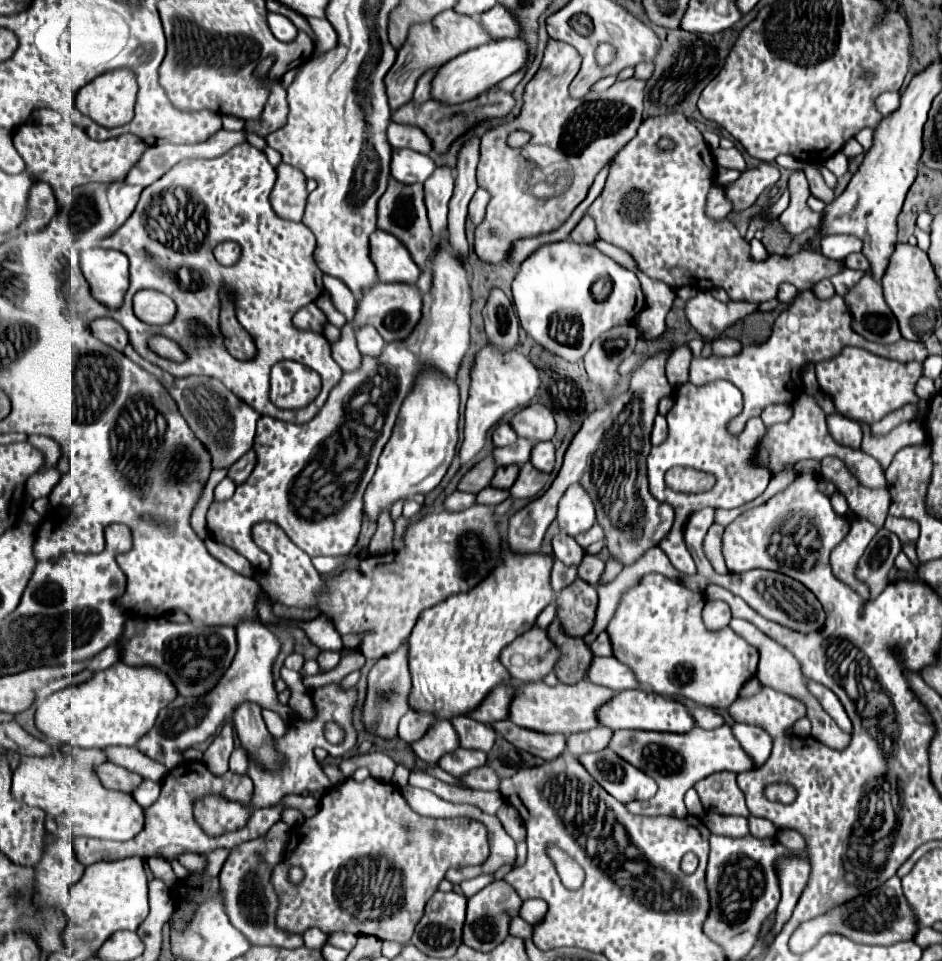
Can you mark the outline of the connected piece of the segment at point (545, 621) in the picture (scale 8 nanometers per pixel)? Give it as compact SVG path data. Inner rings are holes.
M550 604L550 606L538 616L538 626L540 626L540 628L548 628L548 626L552 624L552 620L556 618L556 614L558 614L556 604Z

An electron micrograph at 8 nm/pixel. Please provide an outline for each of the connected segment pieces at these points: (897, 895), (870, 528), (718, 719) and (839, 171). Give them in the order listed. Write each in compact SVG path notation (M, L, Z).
M892 876L882 886L868 894L860 894L844 904L834 906L826 914L814 918L814 944L824 934L842 934L860 944L894 944L900 940L912 940L918 928L914 928L914 916L910 916L910 906L900 888L900 878Z
M850 512L850 532L848 536L834 548L830 562L832 562L832 570L838 578L842 578L842 582L850 584L850 588L854 588L856 593L860 594L865 600L869 599L870 586L862 580L858 580L856 576L856 568L858 568L858 560L862 558L868 544L877 534L878 526L872 524L866 518L860 518L856 514Z
M706 706L696 708L696 710L694 710L694 718L698 720L698 726L700 726L700 728L706 728L706 730L718 728L718 726L724 724L724 718L722 718L714 708L706 708Z
M838 152L838 154L834 154L830 160L826 160L824 166L826 166L836 178L840 178L840 176L844 176L846 170L848 170L848 158L846 158L842 152Z

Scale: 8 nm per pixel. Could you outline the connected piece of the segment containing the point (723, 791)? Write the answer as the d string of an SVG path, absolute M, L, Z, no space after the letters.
M716 772L708 778L700 780L696 786L696 792L702 800L702 806L706 812L716 812L724 816L750 816L750 810L744 802L744 794L736 784L734 772Z

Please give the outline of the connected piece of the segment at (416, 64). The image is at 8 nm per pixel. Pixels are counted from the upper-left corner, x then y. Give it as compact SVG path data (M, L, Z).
M446 10L440 12L434 20L424 22L424 24L414 24L410 28L408 40L402 46L402 50L398 52L398 60L392 66L392 70L386 74L386 94L388 94L388 104L392 110L398 110L400 106L404 106L406 102L410 102L410 96L416 88L416 80L418 76L422 76L422 72L426 72L426 68L434 68L434 66L442 66L446 62L450 62L452 58L478 48L482 44L492 42L494 38L486 32L486 28L482 26L480 20L466 16L466 14L458 14L454 10Z

